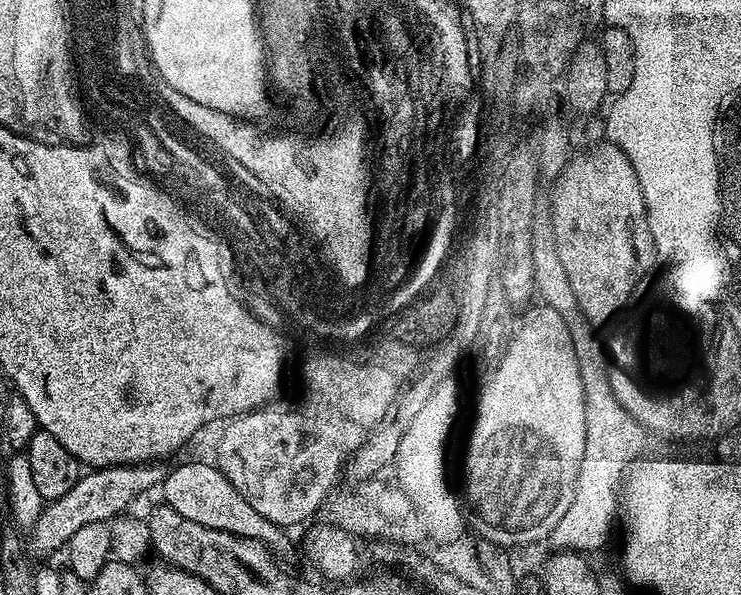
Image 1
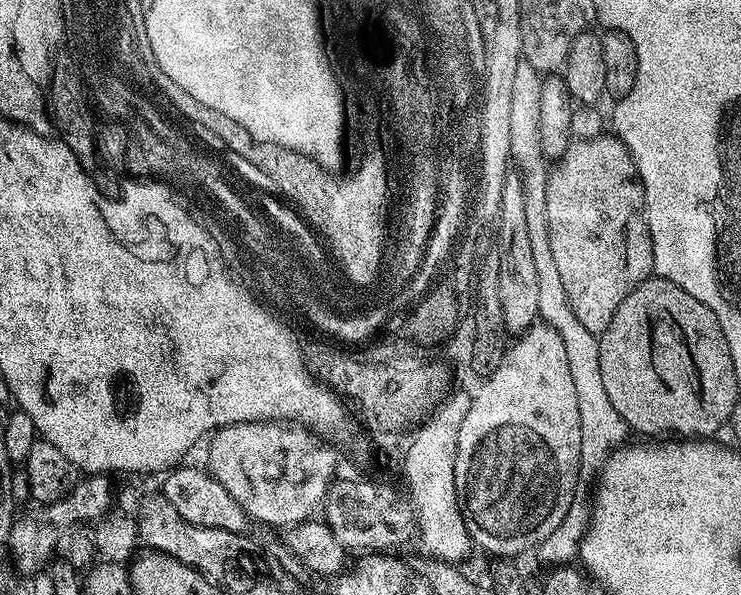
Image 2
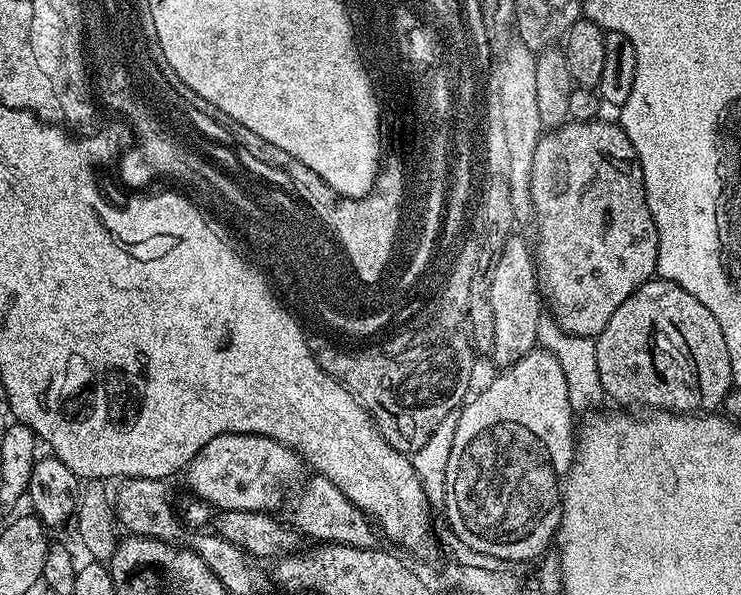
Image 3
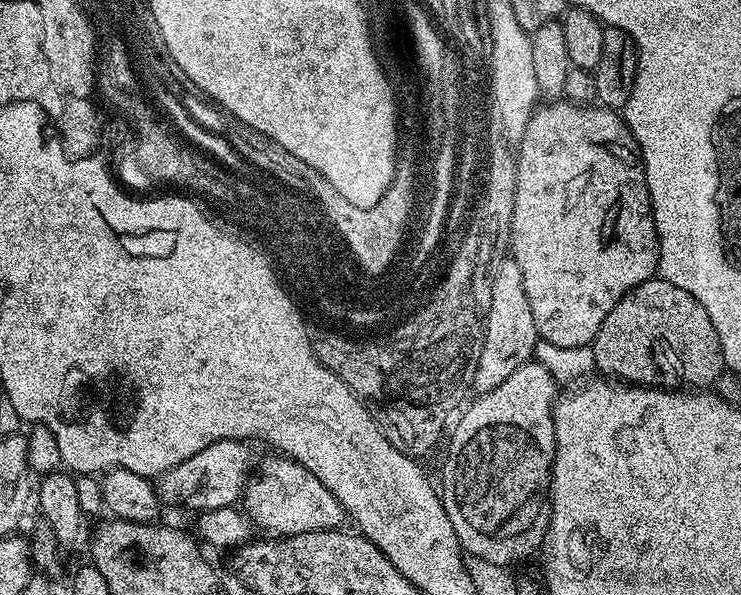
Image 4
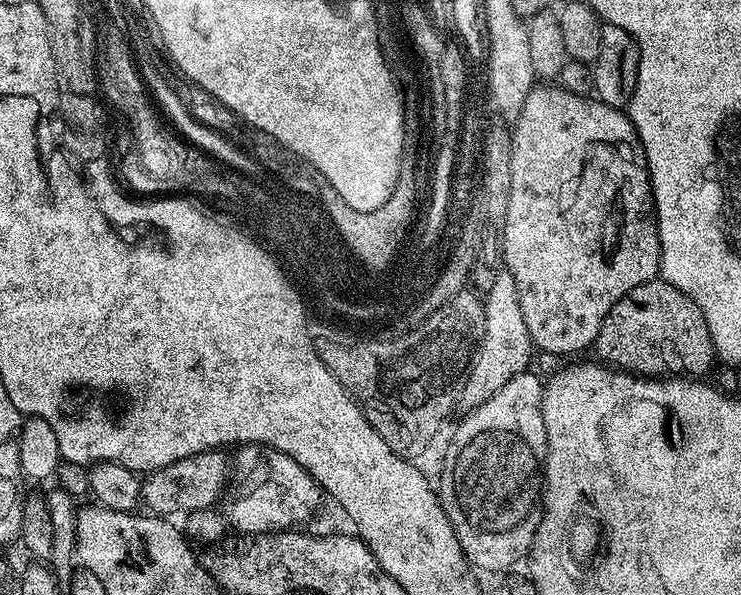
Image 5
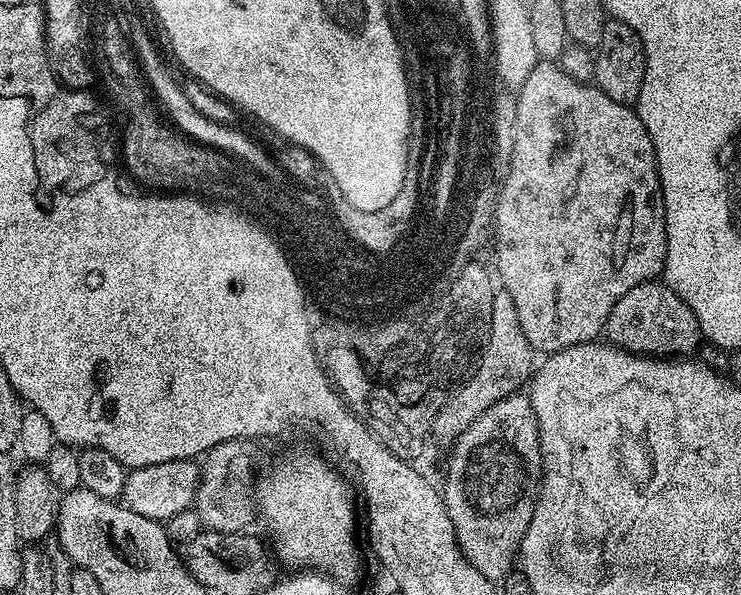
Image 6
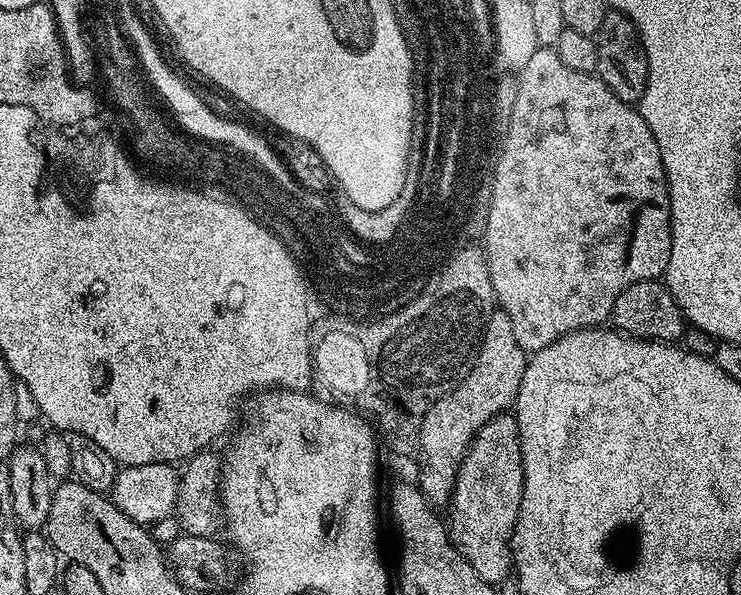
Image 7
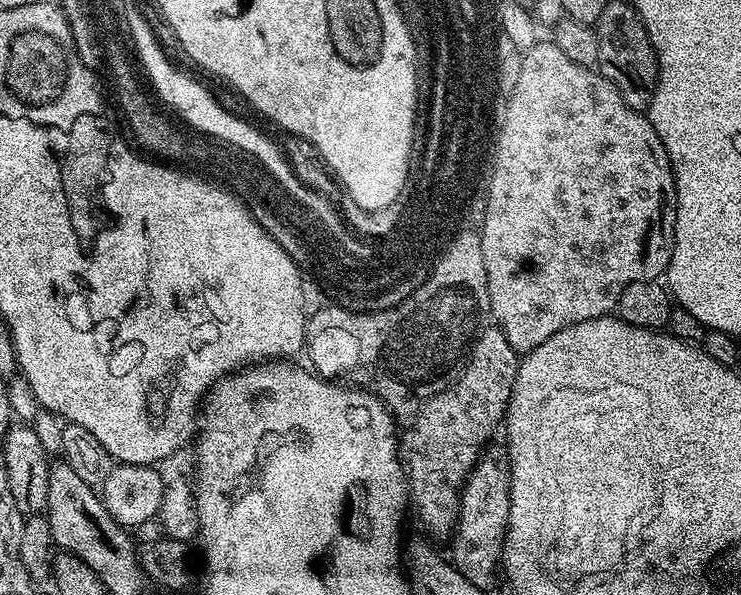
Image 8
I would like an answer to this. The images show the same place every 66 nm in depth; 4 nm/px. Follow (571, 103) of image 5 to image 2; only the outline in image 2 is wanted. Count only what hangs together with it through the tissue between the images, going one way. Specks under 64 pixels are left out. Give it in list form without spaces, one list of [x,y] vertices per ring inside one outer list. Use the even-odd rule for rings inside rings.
[[[601,134],[589,140],[576,140],[551,165],[546,186],[546,222],[549,223],[551,253],[569,306],[587,330],[597,334],[604,332],[626,294],[654,272],[654,246],[648,220],[644,217],[644,187],[634,158],[619,136]]]

